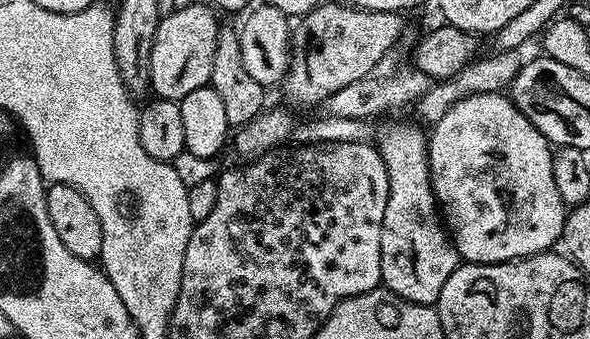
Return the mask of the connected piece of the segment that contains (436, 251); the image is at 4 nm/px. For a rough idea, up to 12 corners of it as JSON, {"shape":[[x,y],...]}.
{"shape":[[391,127],[384,289],[433,306],[459,255],[429,183],[427,134]]}

